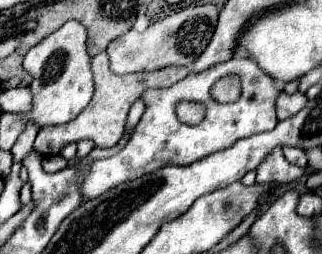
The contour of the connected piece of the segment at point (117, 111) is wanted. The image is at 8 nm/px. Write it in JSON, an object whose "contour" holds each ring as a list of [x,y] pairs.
{"contour":[[[101,52],[93,58],[93,74],[95,74],[95,94],[91,98],[91,102],[81,110],[81,114],[61,126],[47,126],[41,128],[35,140],[35,150],[41,156],[53,156],[59,154],[59,150],[71,142],[79,142],[79,140],[93,140],[95,146],[99,148],[111,148],[119,142],[119,138],[123,136],[125,130],[125,120],[129,114],[131,104],[149,88],[171,88],[173,84],[177,84],[179,80],[183,80],[189,74],[189,68],[179,68],[179,66],[171,66],[171,68],[163,68],[163,70],[155,70],[155,72],[139,72],[139,74],[113,74],[107,66],[107,54]]]}

